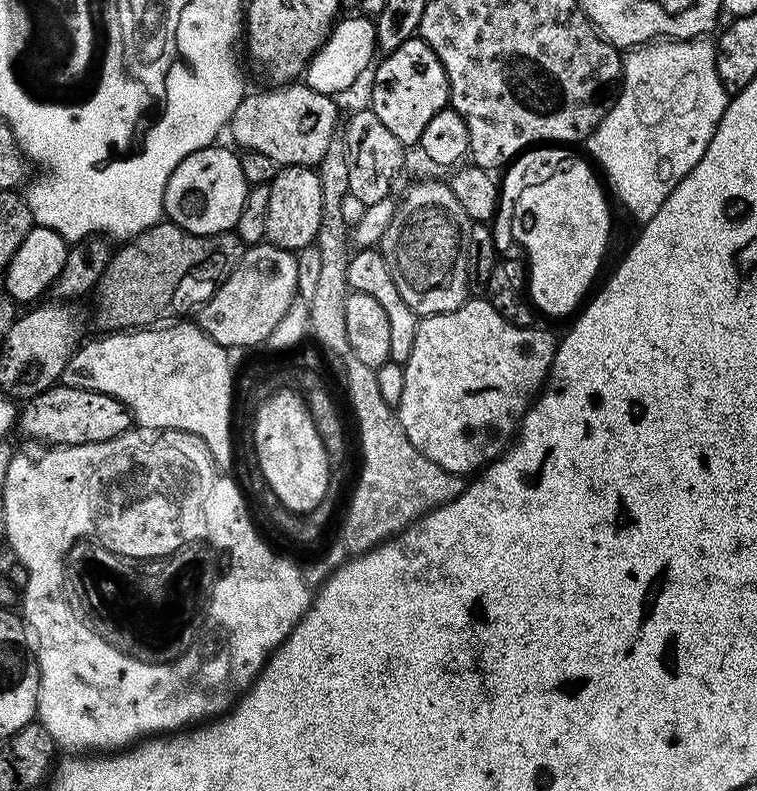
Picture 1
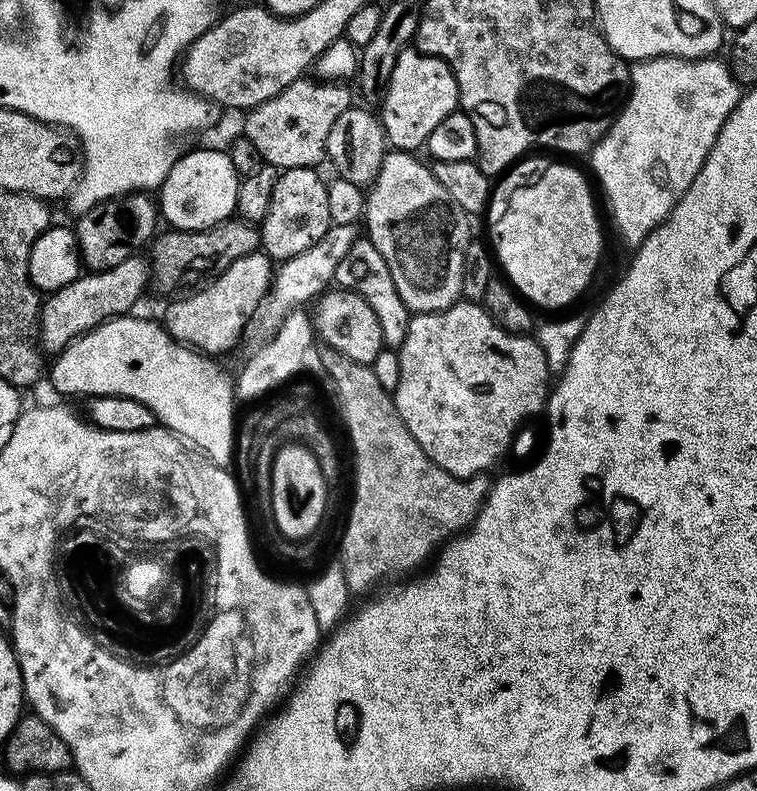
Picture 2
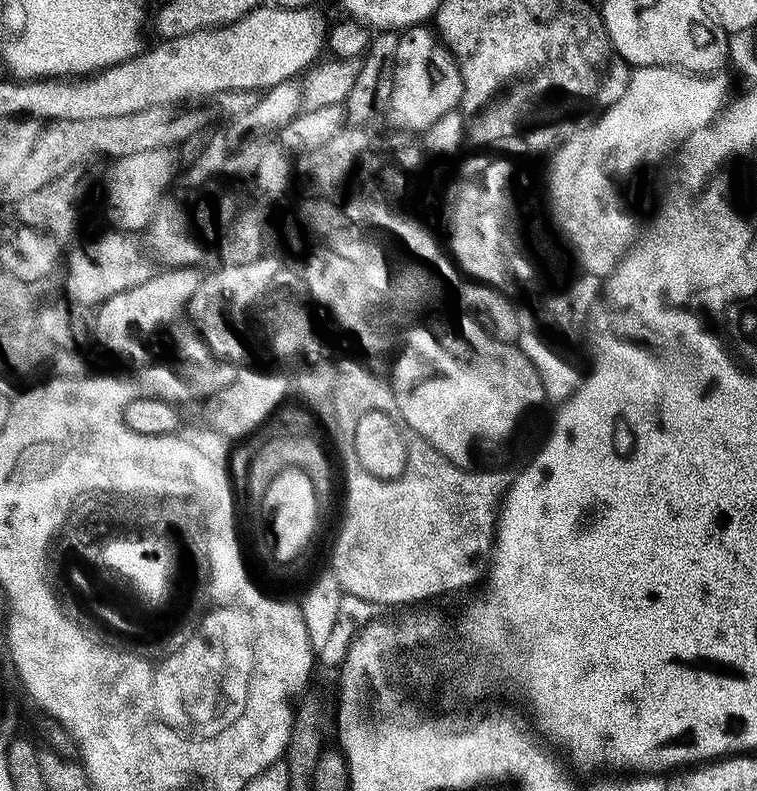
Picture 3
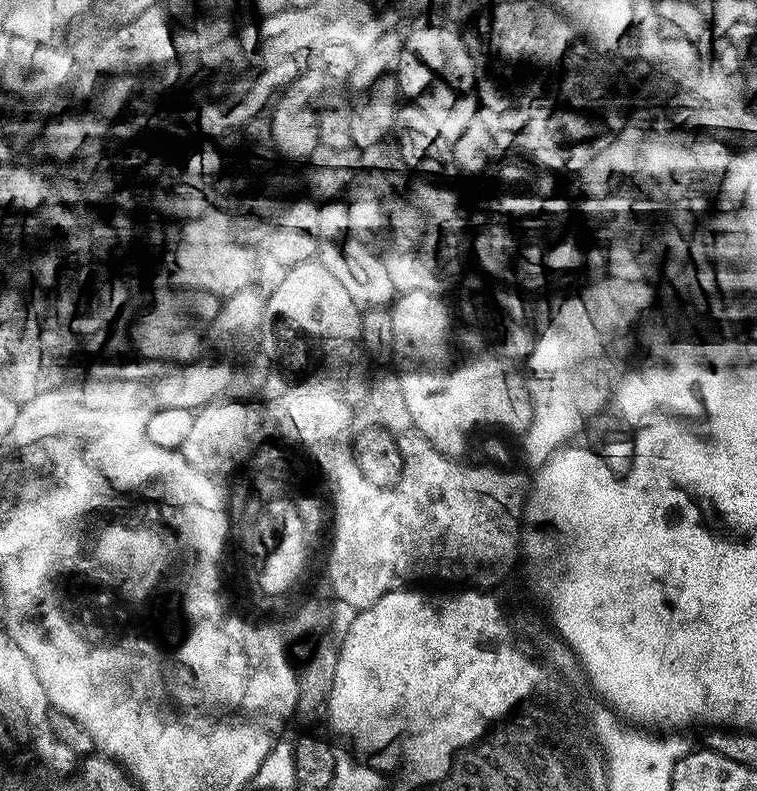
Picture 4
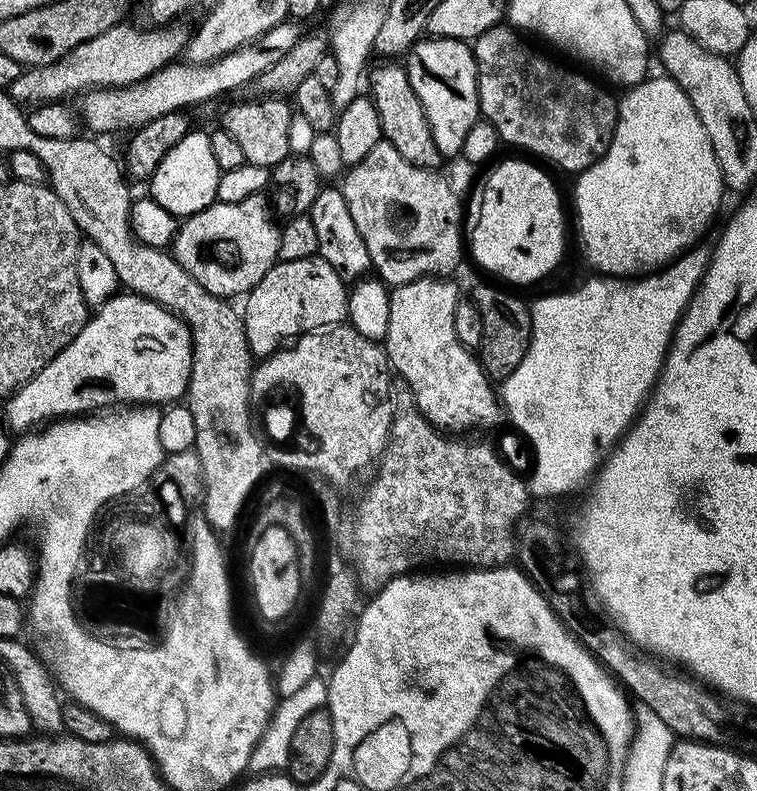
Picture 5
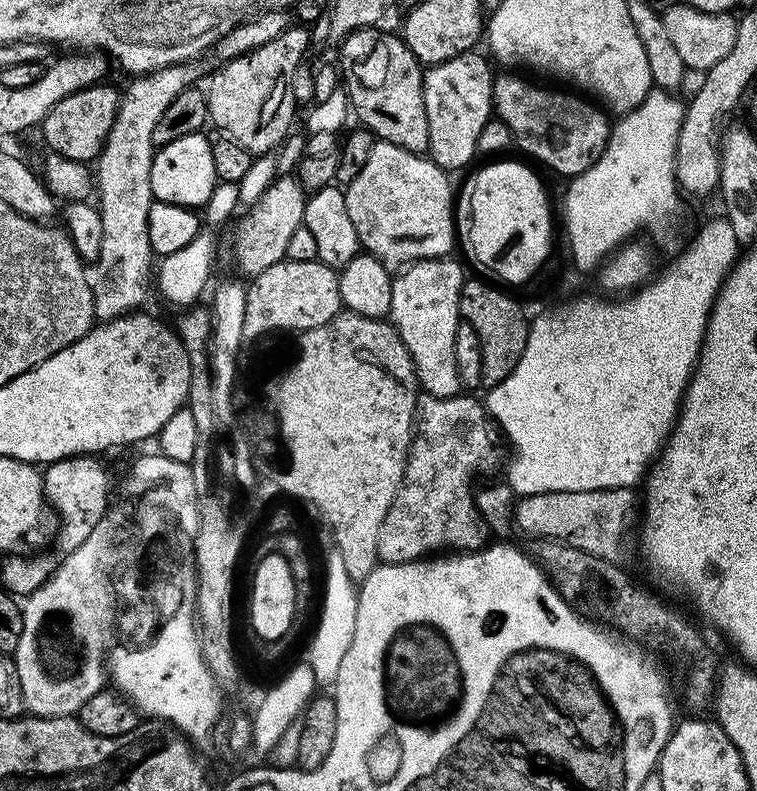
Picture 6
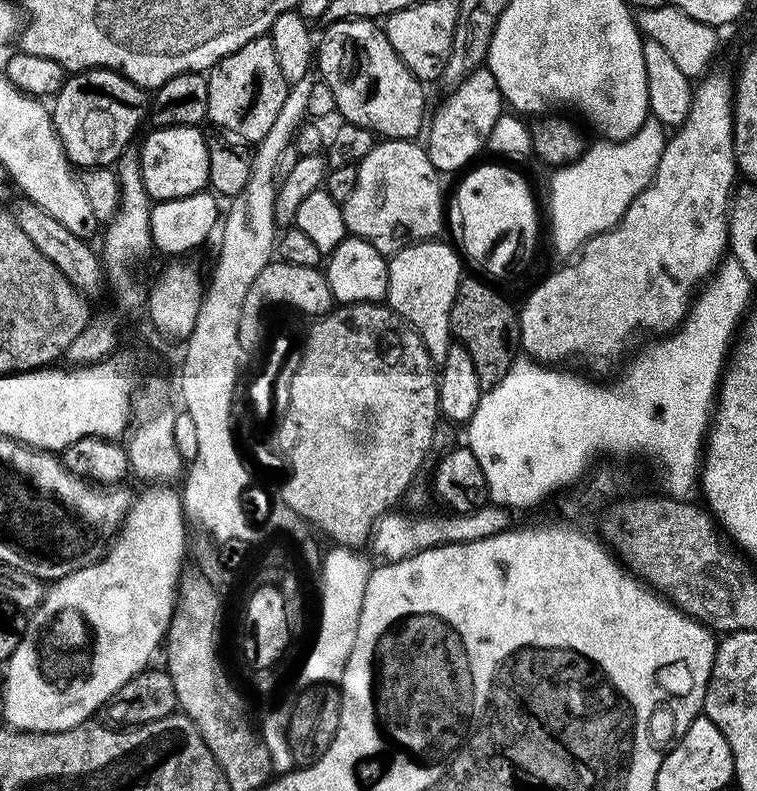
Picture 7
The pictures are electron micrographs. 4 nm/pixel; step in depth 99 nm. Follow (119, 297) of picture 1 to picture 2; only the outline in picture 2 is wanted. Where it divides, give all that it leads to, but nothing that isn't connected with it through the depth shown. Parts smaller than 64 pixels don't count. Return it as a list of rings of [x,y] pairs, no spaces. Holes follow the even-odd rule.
[[[229,218],[213,228],[203,228],[197,232],[167,231],[161,231],[150,244],[150,272],[154,284],[160,288],[174,287],[183,278],[184,272],[190,271],[195,264],[200,272],[216,274],[238,258],[261,251],[259,227],[239,218]]]

